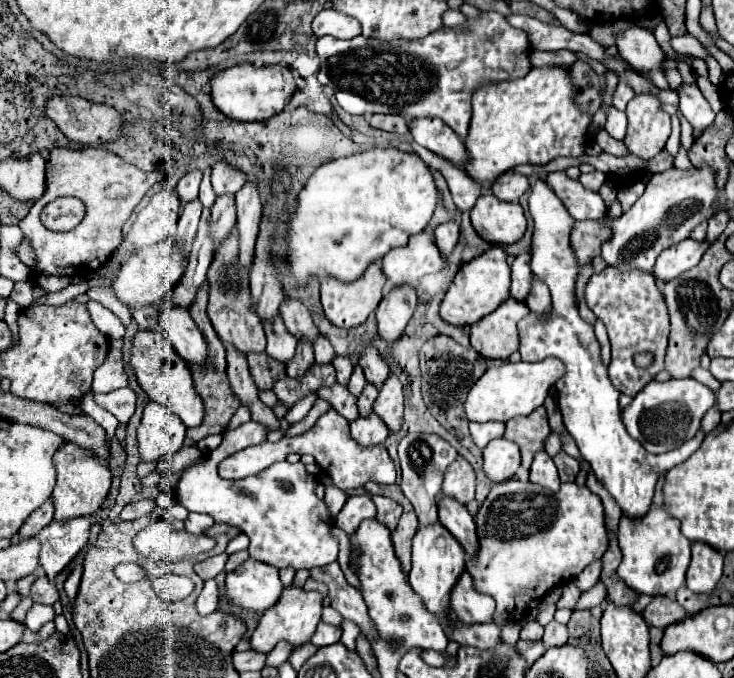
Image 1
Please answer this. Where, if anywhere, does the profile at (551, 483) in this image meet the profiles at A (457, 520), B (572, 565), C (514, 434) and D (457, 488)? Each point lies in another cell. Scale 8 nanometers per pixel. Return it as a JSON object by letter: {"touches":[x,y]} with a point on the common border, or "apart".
{"A":"apart","B":{"touches":[545,487]},"C":{"touches":[533,457]},"D":"apart"}

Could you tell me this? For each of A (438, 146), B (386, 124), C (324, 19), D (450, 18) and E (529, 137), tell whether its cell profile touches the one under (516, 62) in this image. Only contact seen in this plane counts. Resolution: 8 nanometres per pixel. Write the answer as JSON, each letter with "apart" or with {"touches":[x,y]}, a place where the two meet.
{"A":{"touches":[442,121]},"B":{"touches":[388,113]},"C":{"touches":[338,37]},"D":{"touches":[458,27]},"E":{"touches":[471,114]}}

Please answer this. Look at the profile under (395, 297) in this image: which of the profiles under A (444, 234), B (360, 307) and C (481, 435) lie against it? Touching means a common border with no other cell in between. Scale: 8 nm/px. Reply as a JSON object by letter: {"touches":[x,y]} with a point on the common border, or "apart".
{"A":"apart","B":{"touches":[380,302]},"C":"apart"}

